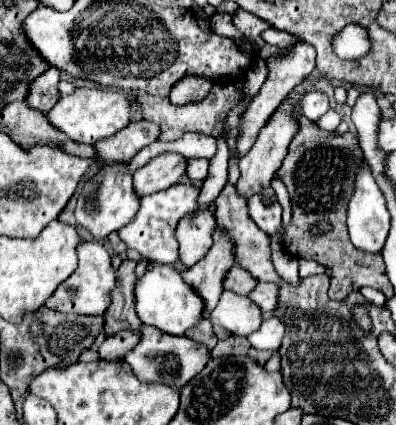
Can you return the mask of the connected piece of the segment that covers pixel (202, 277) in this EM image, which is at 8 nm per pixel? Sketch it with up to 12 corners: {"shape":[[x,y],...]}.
{"shape":[[217,228],[209,254],[181,274],[207,314],[219,302],[235,262],[229,236]]}

